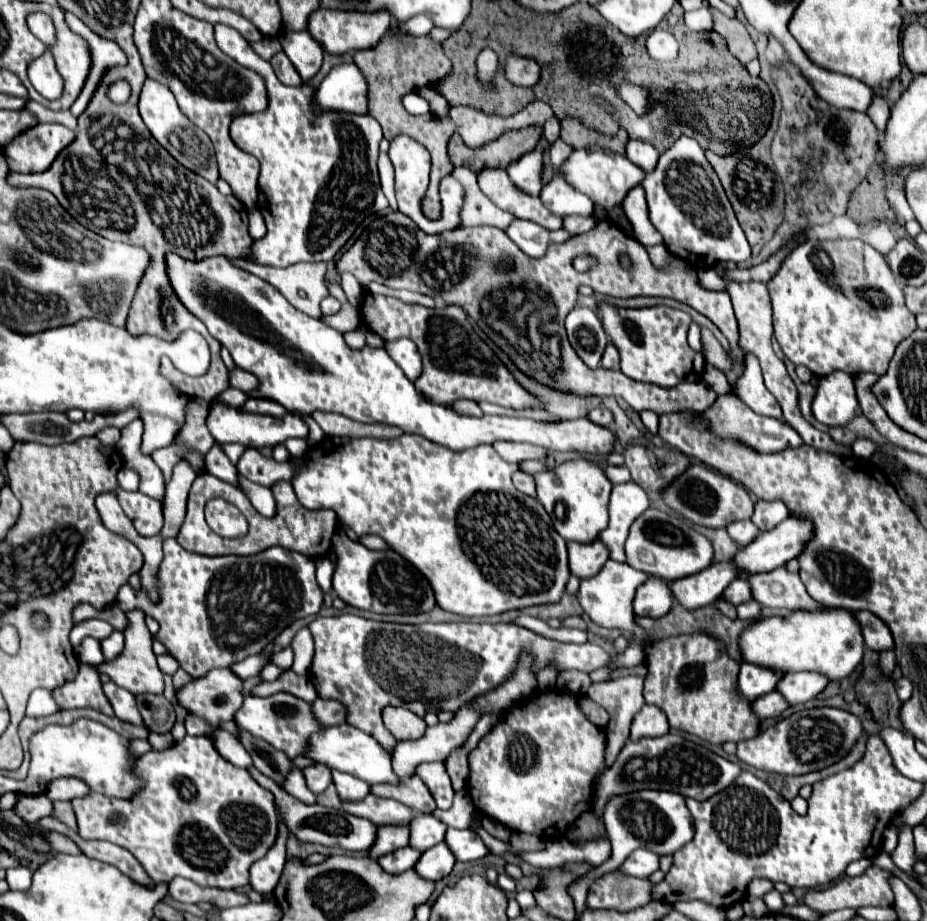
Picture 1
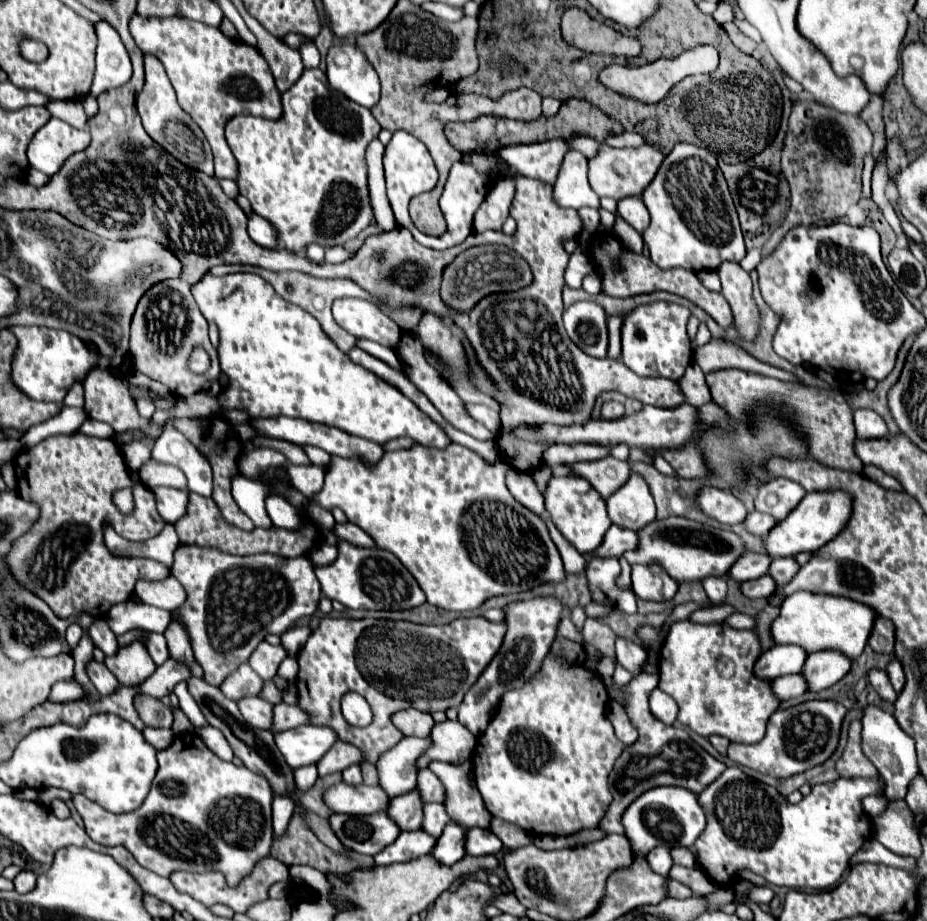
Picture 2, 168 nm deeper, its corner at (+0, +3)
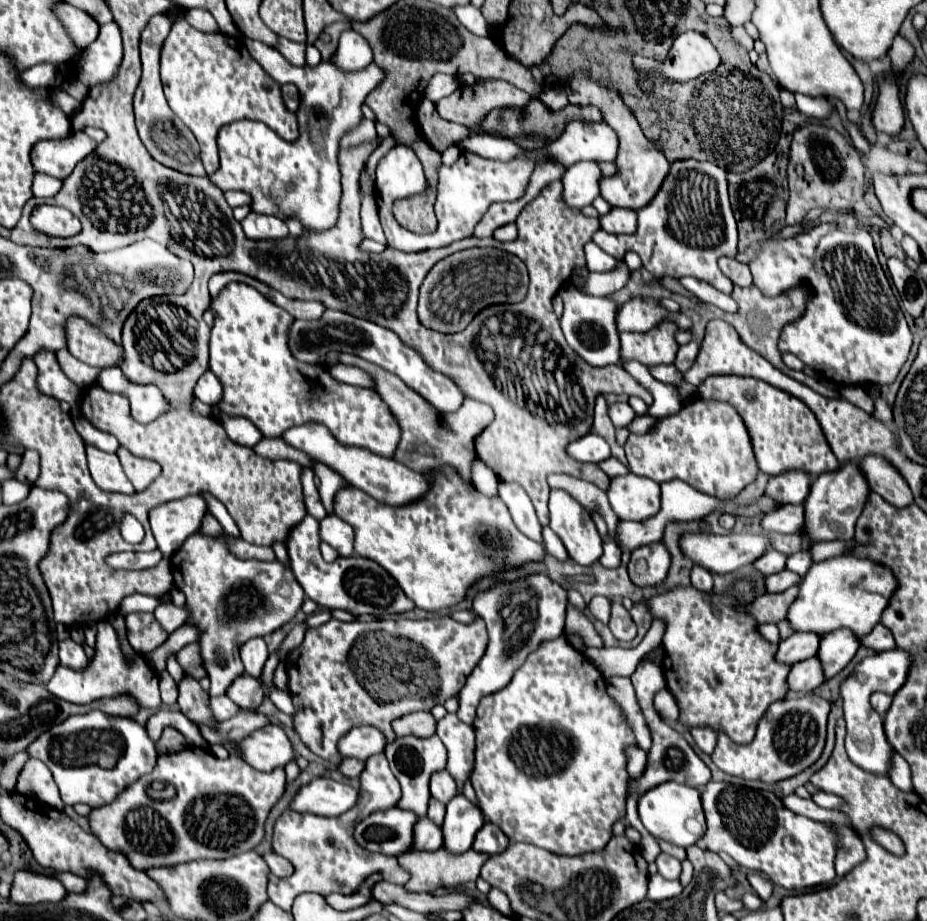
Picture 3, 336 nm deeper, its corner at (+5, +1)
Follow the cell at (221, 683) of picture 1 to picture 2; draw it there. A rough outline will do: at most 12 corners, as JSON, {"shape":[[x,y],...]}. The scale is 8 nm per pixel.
{"shape":[[249,664],[225,678],[221,692],[231,700],[259,696],[263,680]]}

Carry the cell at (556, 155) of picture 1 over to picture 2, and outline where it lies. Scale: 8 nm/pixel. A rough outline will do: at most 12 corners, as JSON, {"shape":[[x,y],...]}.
{"shape":[[565,156],[553,186],[563,208],[599,208],[587,180],[587,160]]}

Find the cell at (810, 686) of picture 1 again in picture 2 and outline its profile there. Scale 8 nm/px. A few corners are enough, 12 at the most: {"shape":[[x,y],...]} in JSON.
{"shape":[[839,650],[809,654],[801,674],[817,692],[851,670]]}

